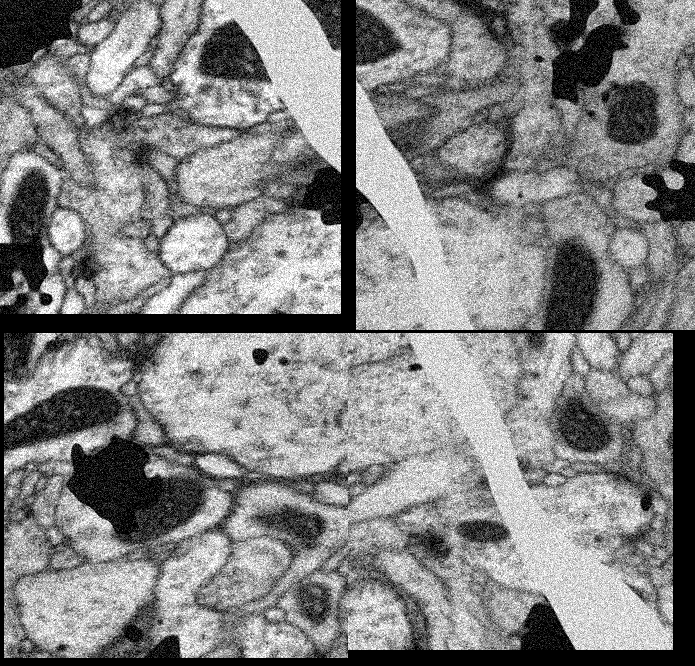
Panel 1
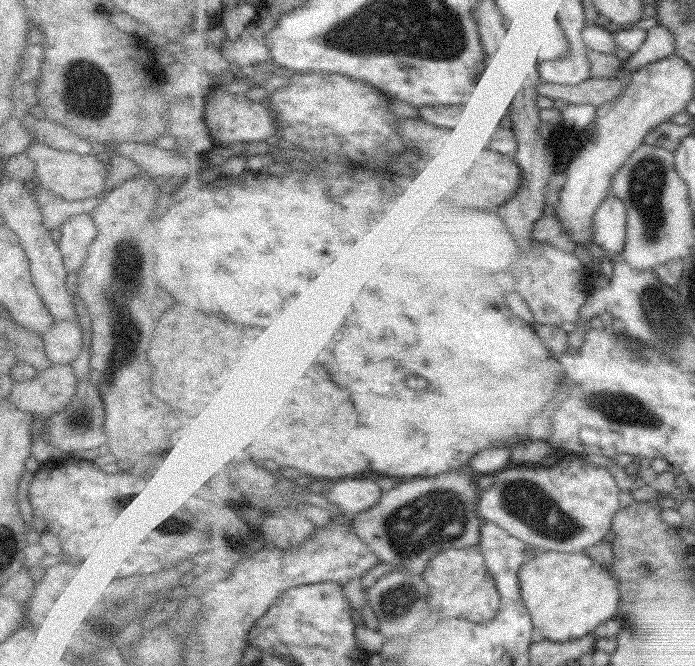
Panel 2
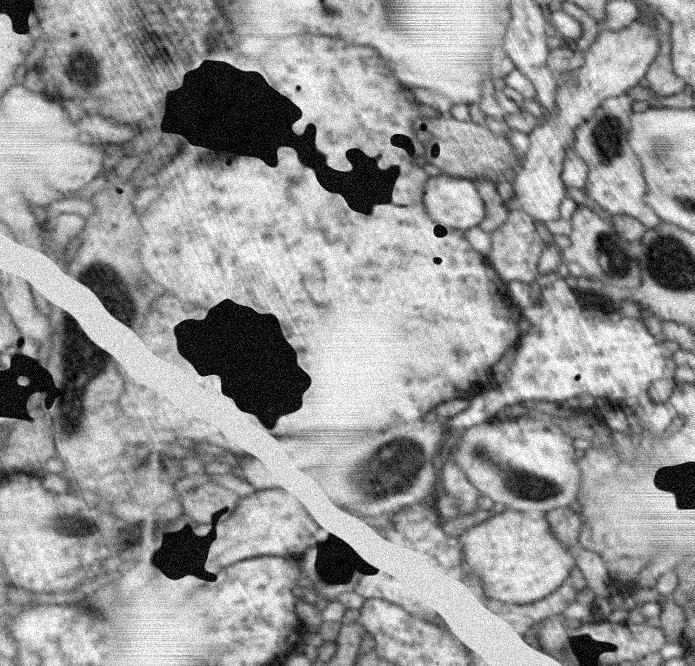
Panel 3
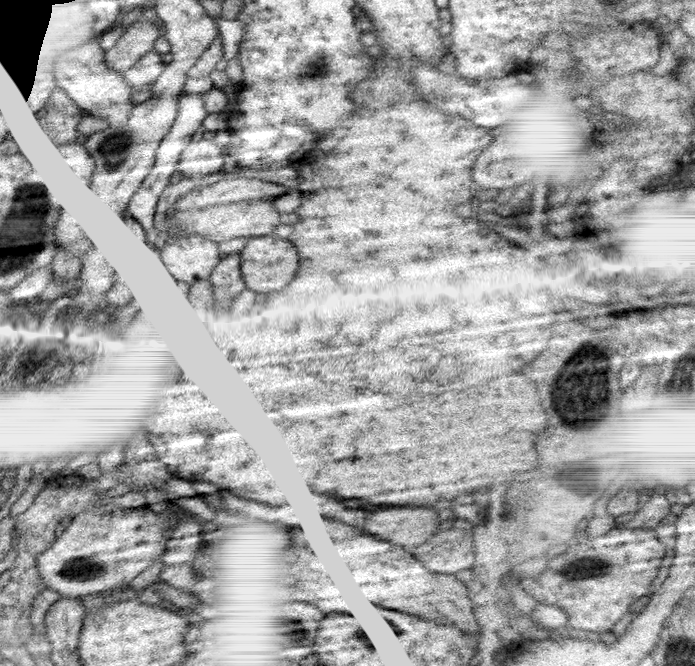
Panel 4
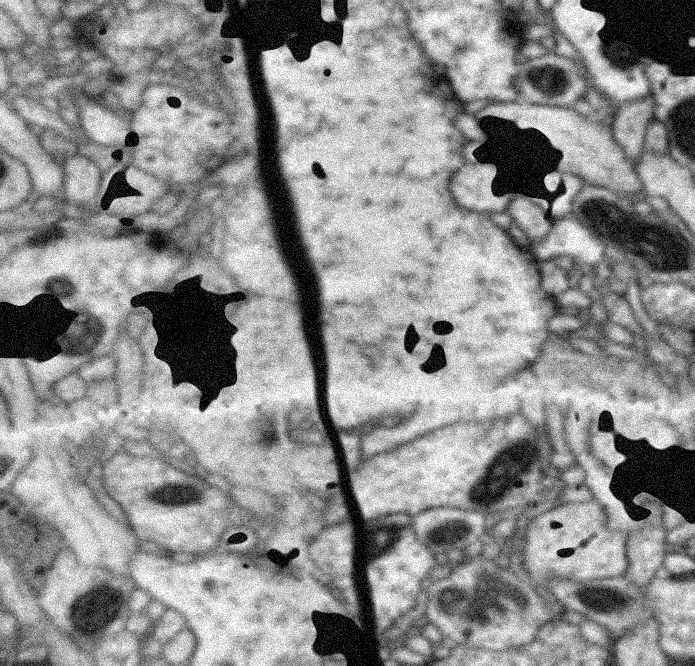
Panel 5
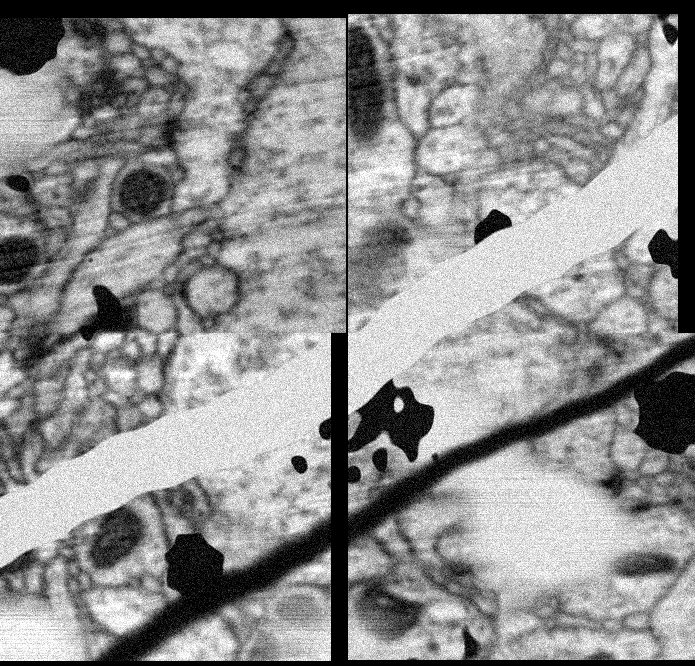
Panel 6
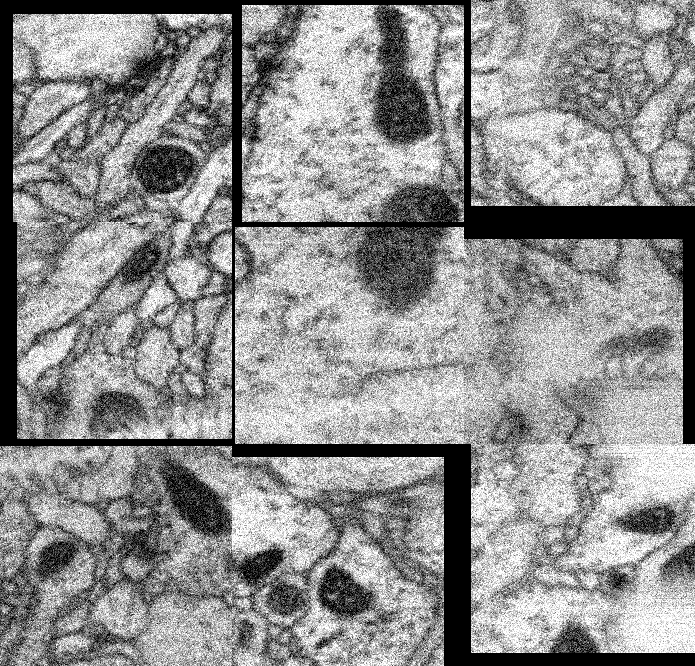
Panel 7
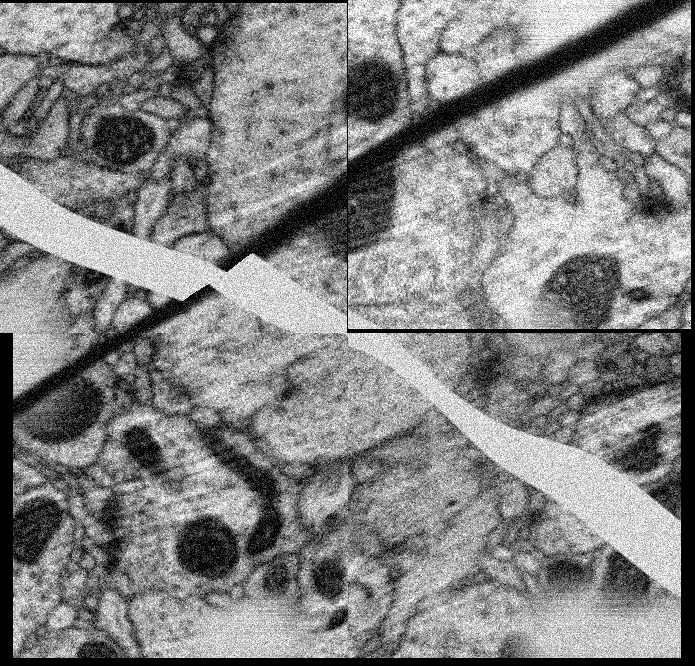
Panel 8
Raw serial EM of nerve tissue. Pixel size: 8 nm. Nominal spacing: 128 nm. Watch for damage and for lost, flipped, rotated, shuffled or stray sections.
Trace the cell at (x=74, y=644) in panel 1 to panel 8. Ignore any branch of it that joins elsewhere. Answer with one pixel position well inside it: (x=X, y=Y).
(x=174, y=640)

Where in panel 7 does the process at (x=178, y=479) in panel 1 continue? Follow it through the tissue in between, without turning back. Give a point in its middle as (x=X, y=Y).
(x=83, y=521)

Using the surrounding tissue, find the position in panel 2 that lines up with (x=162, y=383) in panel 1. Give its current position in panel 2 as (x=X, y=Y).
(x=527, y=376)

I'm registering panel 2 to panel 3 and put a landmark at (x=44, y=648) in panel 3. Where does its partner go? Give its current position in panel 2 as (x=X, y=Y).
(x=120, y=633)

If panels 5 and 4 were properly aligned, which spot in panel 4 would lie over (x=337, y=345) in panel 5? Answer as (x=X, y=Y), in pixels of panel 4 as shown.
(x=381, y=421)

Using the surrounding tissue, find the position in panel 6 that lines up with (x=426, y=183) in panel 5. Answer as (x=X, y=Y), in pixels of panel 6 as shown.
(x=263, y=275)

